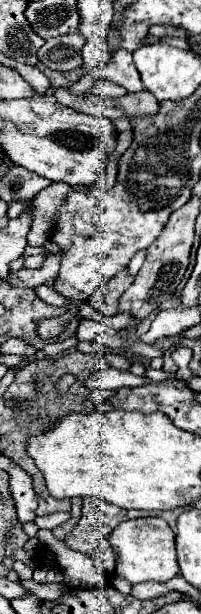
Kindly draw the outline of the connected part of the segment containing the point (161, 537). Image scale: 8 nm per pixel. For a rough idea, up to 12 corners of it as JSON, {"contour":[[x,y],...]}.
{"contour":[[162,518],[120,522],[110,544],[130,584],[180,574]]}

